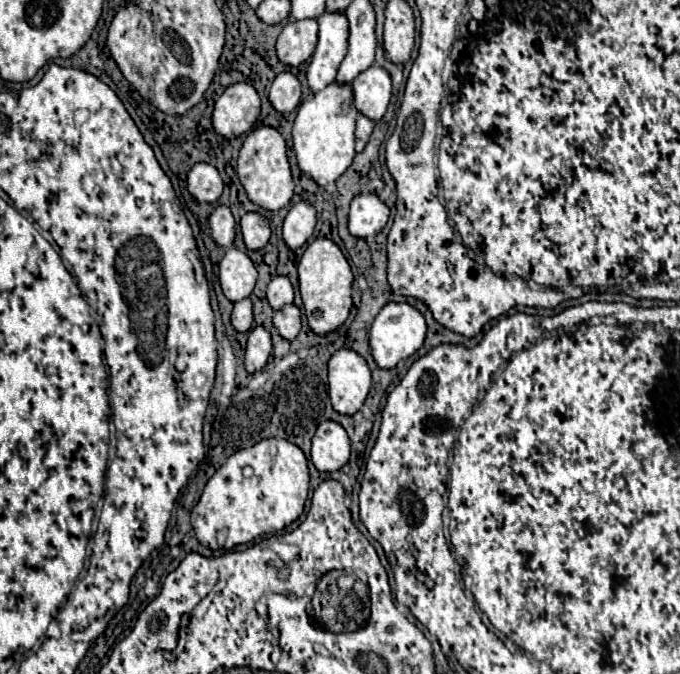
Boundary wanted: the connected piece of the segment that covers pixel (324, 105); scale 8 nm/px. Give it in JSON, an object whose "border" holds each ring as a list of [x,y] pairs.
{"border":[[[331,83],[323,91],[315,93],[311,99],[305,99],[297,111],[293,123],[293,149],[297,155],[299,169],[309,175],[317,185],[325,187],[327,183],[337,181],[351,165],[355,157],[355,117],[357,109],[353,105],[351,85]]]}

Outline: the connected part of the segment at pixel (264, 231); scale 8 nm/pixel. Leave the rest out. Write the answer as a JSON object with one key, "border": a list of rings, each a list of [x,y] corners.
{"border":[[[245,213],[241,217],[241,233],[243,233],[243,241],[247,249],[251,251],[263,249],[271,237],[269,223],[259,213]]]}

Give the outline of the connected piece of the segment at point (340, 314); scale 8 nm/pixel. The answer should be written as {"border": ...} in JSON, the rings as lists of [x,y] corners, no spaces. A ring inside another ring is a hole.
{"border":[[[315,239],[305,249],[299,263],[299,293],[303,299],[307,323],[315,335],[327,335],[339,329],[351,311],[351,267],[341,249],[331,239]]]}

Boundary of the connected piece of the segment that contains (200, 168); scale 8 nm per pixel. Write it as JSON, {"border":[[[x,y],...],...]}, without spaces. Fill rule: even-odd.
{"border":[[[197,163],[187,175],[187,191],[199,203],[215,203],[223,193],[219,171],[209,163]]]}

